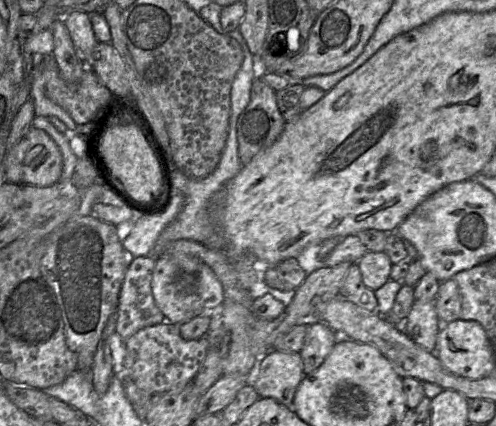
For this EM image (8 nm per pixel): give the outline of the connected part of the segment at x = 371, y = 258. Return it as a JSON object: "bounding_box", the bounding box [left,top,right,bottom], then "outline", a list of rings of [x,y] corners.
{"bounding_box":[358,251,393,291],"outline":[[[367,251],[358,261],[363,283],[372,291],[376,291],[390,280],[393,263],[384,251]]]}

